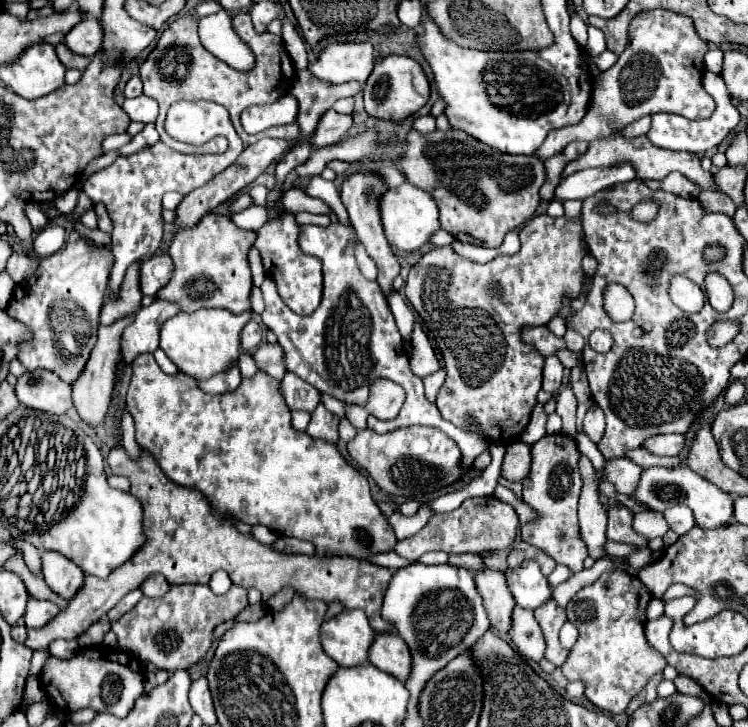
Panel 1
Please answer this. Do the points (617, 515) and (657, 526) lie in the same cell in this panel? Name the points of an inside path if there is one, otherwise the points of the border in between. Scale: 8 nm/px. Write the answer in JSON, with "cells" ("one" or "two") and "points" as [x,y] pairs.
{"cells":"two","points":[[635,513],[633,519],[634,532],[637,532],[639,535],[642,535],[648,541]]}

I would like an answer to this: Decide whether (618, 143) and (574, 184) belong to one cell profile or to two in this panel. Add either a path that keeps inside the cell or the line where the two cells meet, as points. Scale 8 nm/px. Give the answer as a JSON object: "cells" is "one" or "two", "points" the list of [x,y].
{"cells":"two","points":[[563,177],[580,170],[607,168],[619,163],[630,163],[634,167],[637,177]]}

